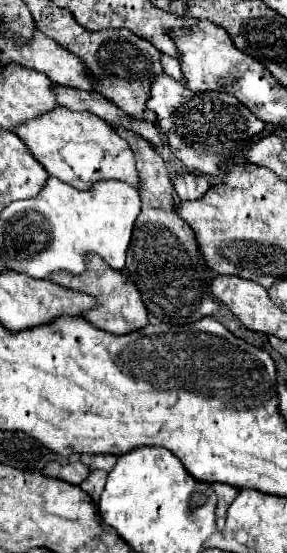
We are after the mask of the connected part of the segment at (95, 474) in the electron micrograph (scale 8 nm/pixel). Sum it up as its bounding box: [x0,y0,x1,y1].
[79,470,107,504]

